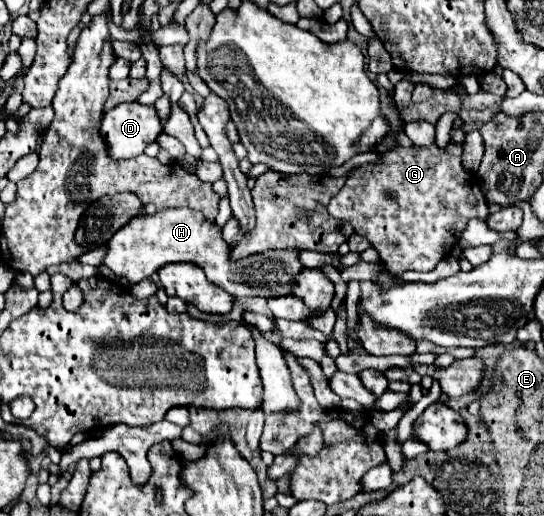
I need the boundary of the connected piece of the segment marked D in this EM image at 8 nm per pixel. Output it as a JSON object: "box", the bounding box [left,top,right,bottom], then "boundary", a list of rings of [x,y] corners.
{"box":[101,102,161,160],"boundary":[[[139,102],[119,104],[105,112],[101,120],[101,134],[115,160],[143,154],[143,150],[157,140],[159,132],[161,122],[155,106],[143,106]]]}

